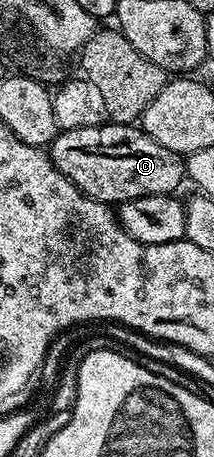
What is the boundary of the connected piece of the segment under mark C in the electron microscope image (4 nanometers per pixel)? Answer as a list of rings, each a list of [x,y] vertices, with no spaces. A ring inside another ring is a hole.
[[[102,124],[92,128],[63,130],[48,147],[54,167],[76,188],[97,202],[121,204],[153,194],[174,194],[187,177],[183,155],[156,144],[152,136],[134,124]]]

